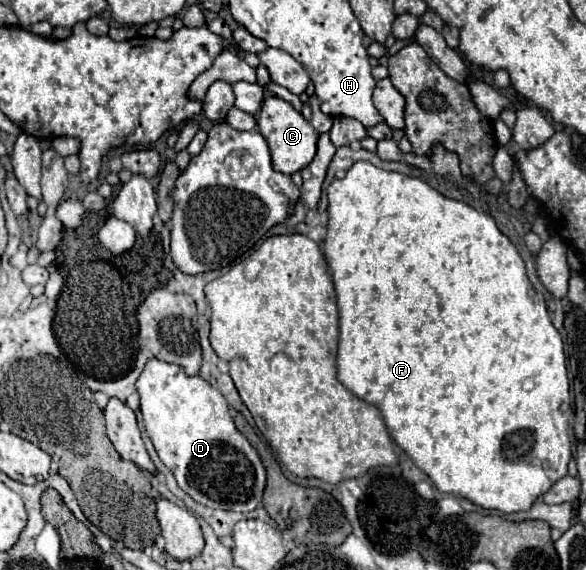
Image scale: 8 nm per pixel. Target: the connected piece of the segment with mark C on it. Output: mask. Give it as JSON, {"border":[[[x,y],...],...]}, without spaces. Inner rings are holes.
{"border":[[[275,95],[265,99],[265,103],[263,103],[261,111],[259,111],[259,117],[257,117],[257,125],[259,125],[259,131],[263,133],[263,137],[269,143],[271,159],[273,159],[273,169],[275,171],[291,175],[295,171],[301,171],[305,165],[309,165],[313,161],[315,151],[317,151],[317,137],[319,137],[319,133],[285,99],[275,97]]]}

